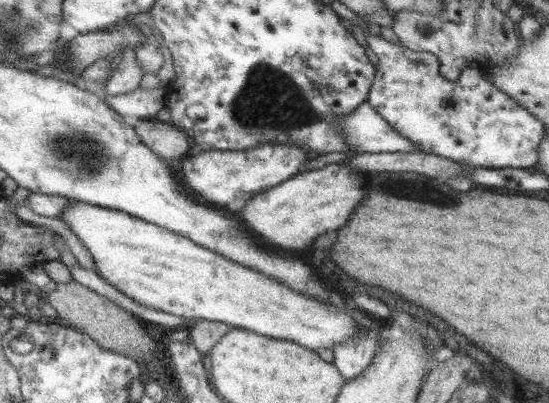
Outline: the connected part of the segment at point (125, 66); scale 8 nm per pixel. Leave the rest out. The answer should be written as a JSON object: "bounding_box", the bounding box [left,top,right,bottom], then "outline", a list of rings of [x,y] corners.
{"bounding_box":[105,49,144,97],"outline":[[[133,49],[122,50],[122,60],[115,59],[113,72],[105,82],[106,97],[114,97],[117,95],[127,94],[139,86],[144,72],[135,61]]]}

